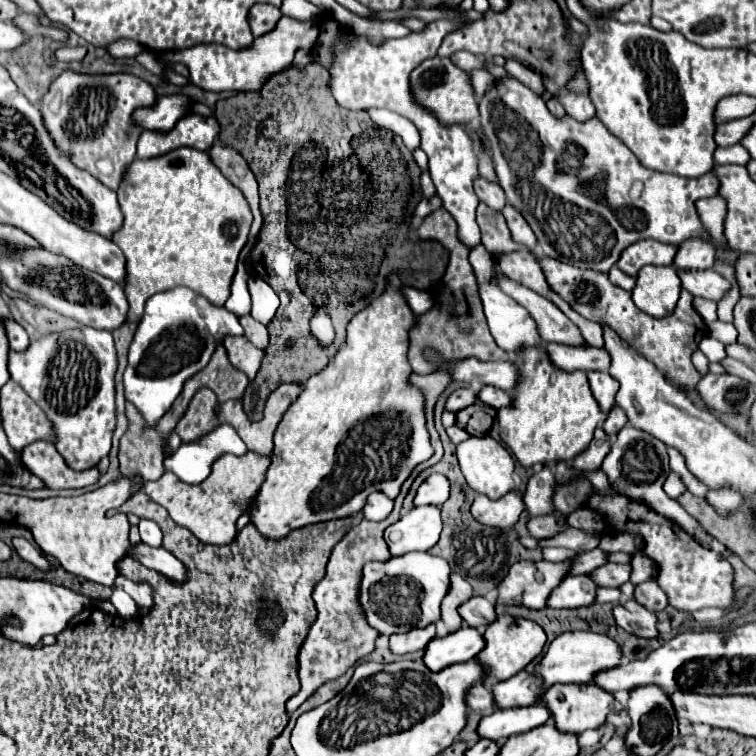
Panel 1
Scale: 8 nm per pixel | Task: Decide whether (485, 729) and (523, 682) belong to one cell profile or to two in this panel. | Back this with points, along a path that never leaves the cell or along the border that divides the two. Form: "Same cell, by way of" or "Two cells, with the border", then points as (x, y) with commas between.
Two cells, with the border (495, 708), (507, 709), (510, 707), (517, 706), (525, 707), (535, 705), (536, 703), (541, 702)

